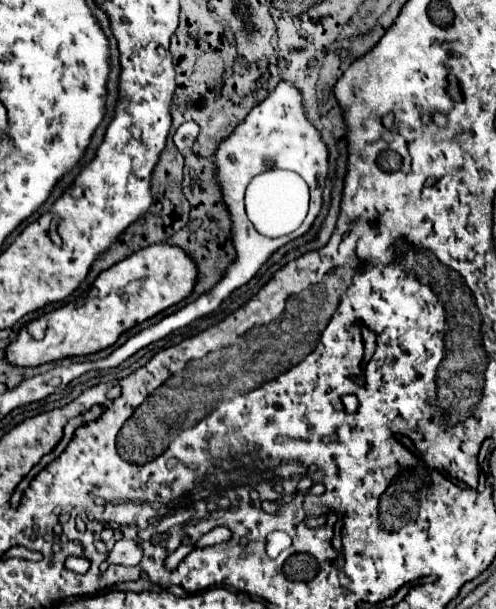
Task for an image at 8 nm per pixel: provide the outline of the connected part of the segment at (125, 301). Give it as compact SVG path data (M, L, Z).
M168 242L142 248L104 270L94 280L94 290L90 296L86 294L78 302L68 302L44 314L48 328L42 340L32 338L28 330L22 328L18 338L6 348L6 358L14 366L40 366L68 356L86 356L104 350L134 324L140 324L188 298L196 286L196 276L196 260L182 248L176 248Z

